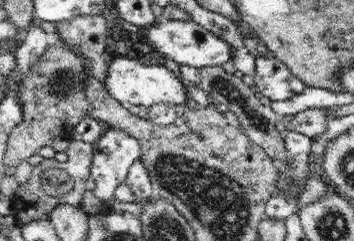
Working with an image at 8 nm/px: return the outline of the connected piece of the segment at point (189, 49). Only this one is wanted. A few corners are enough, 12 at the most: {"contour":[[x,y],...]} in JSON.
{"contour":[[192,19],[139,32],[166,59],[221,66],[235,53]]}

